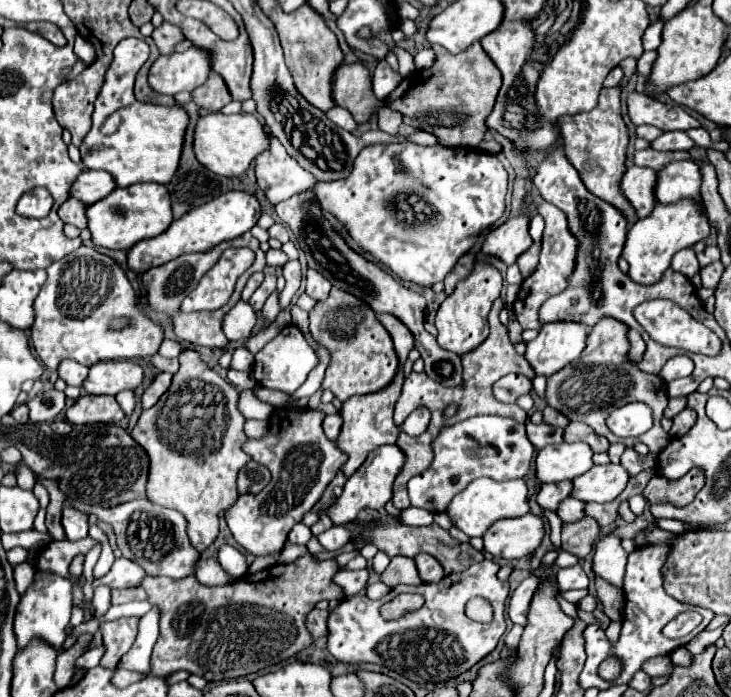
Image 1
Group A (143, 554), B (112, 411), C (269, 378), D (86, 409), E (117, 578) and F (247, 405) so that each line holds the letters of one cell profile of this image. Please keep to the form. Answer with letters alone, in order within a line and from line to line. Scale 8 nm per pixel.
A
B D
C
E
F

